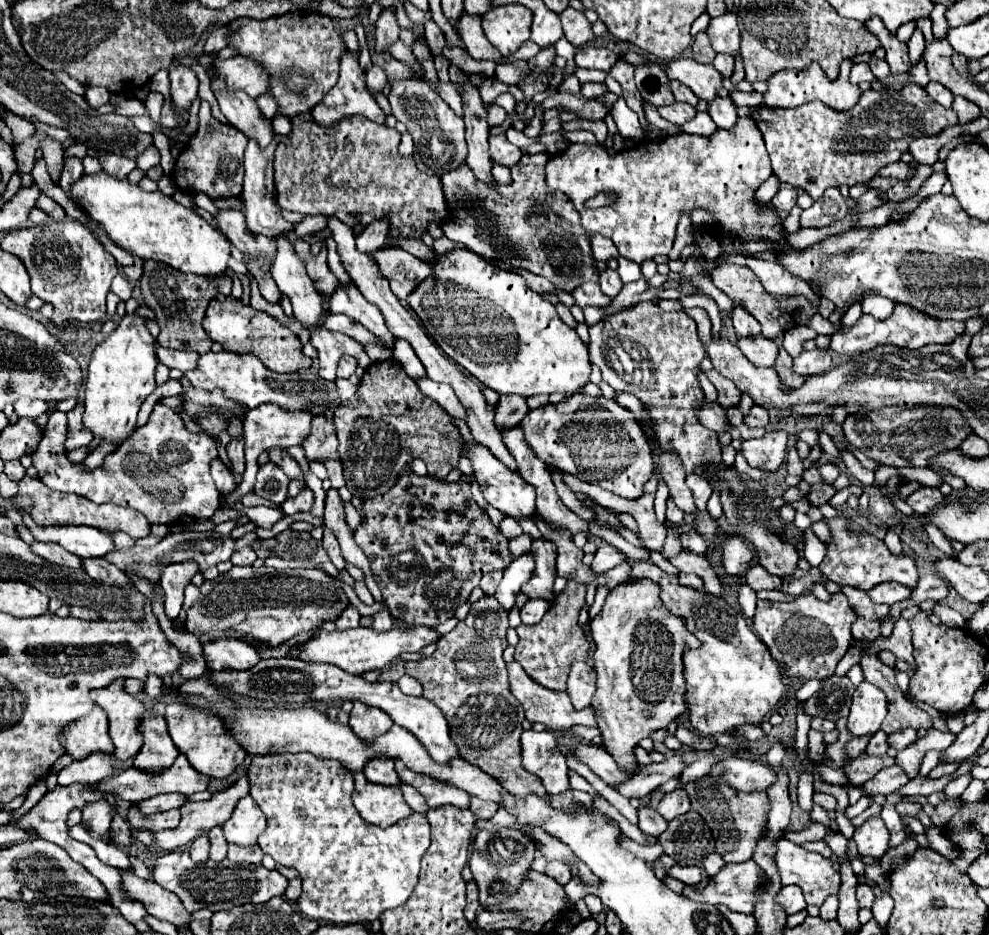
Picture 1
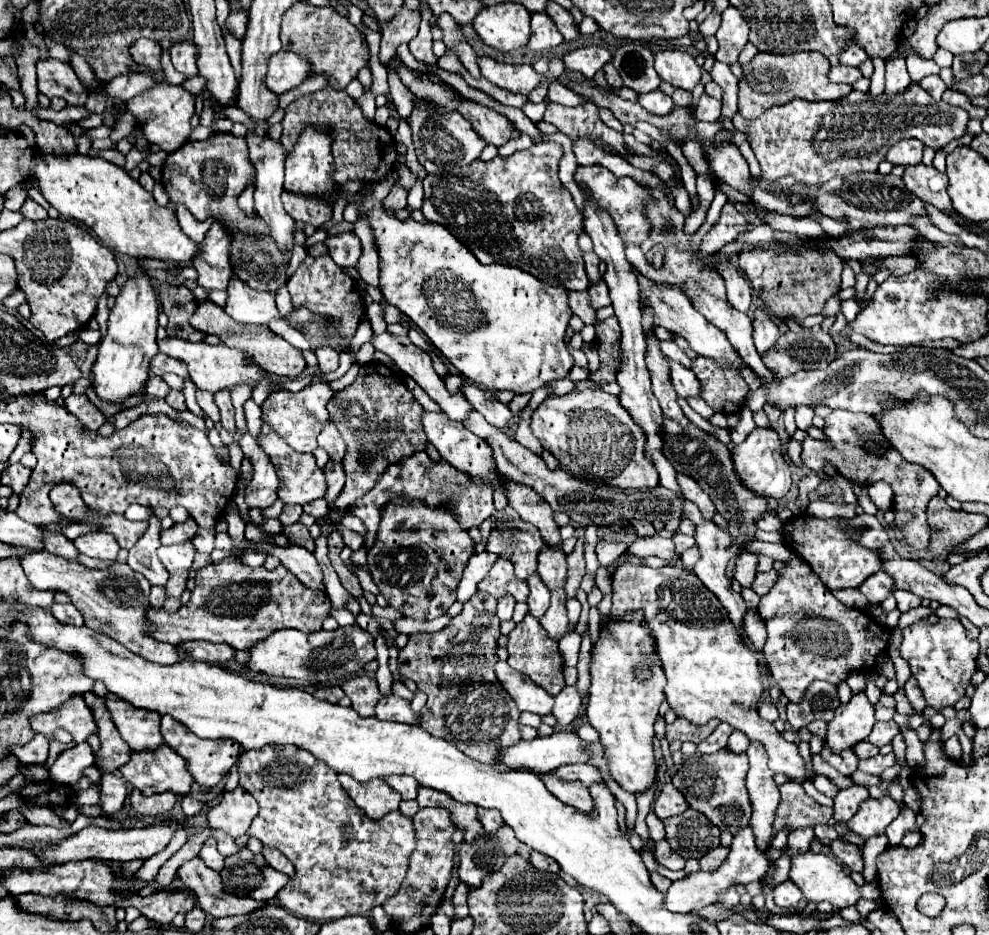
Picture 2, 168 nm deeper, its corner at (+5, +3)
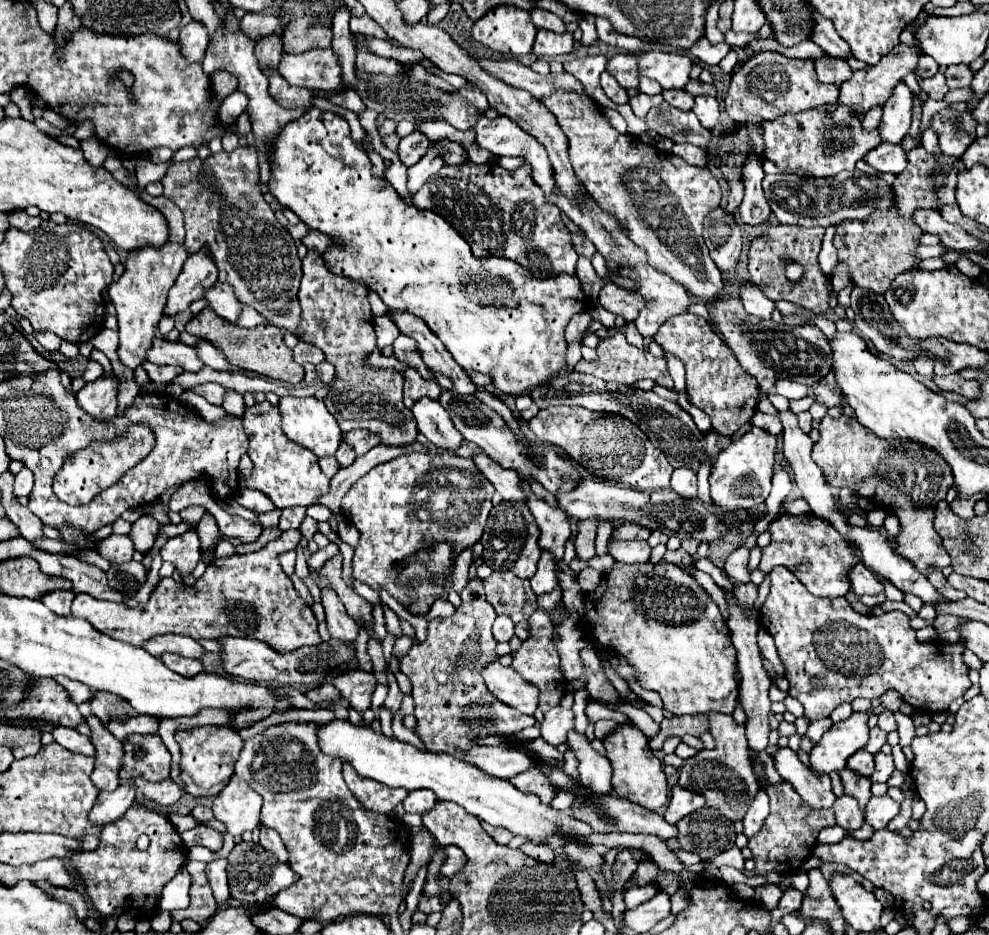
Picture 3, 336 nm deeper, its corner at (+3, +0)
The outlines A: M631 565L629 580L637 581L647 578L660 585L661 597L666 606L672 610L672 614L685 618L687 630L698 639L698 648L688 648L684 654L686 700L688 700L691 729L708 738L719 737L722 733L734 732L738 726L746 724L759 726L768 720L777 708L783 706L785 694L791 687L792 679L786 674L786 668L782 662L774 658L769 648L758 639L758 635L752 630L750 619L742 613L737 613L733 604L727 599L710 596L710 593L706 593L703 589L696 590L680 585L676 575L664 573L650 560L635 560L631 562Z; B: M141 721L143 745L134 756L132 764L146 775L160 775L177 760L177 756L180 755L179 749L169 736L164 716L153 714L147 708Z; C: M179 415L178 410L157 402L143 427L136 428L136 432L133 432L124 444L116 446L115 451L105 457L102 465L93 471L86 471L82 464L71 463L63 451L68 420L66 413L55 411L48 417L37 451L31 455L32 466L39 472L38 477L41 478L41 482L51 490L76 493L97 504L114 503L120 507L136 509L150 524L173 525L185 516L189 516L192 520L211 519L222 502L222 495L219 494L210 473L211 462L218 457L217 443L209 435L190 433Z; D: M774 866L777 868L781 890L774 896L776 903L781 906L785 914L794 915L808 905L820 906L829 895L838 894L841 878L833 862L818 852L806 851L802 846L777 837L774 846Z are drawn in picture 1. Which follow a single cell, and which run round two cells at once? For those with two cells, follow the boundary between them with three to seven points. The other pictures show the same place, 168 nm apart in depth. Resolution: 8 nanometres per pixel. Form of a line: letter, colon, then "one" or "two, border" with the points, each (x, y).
A: one
B: one
C: one
D: two, border (782, 886), (795, 884), (808, 904)

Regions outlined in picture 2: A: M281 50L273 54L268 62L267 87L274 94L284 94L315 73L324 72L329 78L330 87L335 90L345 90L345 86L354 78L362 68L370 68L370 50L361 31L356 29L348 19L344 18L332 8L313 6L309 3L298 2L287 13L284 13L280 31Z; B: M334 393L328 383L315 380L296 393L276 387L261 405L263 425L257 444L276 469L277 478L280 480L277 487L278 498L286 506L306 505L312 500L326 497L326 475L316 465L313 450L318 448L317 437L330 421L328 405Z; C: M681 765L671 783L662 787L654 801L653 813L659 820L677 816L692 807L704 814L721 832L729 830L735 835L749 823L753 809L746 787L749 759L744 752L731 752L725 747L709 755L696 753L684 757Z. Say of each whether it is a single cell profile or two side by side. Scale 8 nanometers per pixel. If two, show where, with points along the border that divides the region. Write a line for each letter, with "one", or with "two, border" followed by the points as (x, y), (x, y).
A: two, border (281, 49), (301, 54), (310, 62), (314, 73)
B: two, border (263, 423), (266, 422), (292, 448), (297, 451), (312, 453)
C: two, border (671, 782), (684, 796), (689, 806)

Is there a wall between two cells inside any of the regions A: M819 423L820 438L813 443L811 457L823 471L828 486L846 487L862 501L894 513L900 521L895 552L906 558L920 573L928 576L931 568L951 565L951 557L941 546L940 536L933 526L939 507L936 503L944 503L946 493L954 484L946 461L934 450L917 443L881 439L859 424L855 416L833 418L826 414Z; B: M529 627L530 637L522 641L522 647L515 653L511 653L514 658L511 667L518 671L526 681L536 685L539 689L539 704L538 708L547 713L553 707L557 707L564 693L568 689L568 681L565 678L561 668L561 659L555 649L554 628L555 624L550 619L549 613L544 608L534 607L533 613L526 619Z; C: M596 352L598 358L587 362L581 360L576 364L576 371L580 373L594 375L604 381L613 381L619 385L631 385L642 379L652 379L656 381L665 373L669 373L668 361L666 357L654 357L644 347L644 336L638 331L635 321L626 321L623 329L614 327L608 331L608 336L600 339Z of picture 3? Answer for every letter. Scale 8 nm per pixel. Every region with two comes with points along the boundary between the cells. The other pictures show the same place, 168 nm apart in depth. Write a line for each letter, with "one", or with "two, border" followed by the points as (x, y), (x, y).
A: one
B: one
C: two, border (623, 329), (625, 338), (629, 342), (647, 352)

